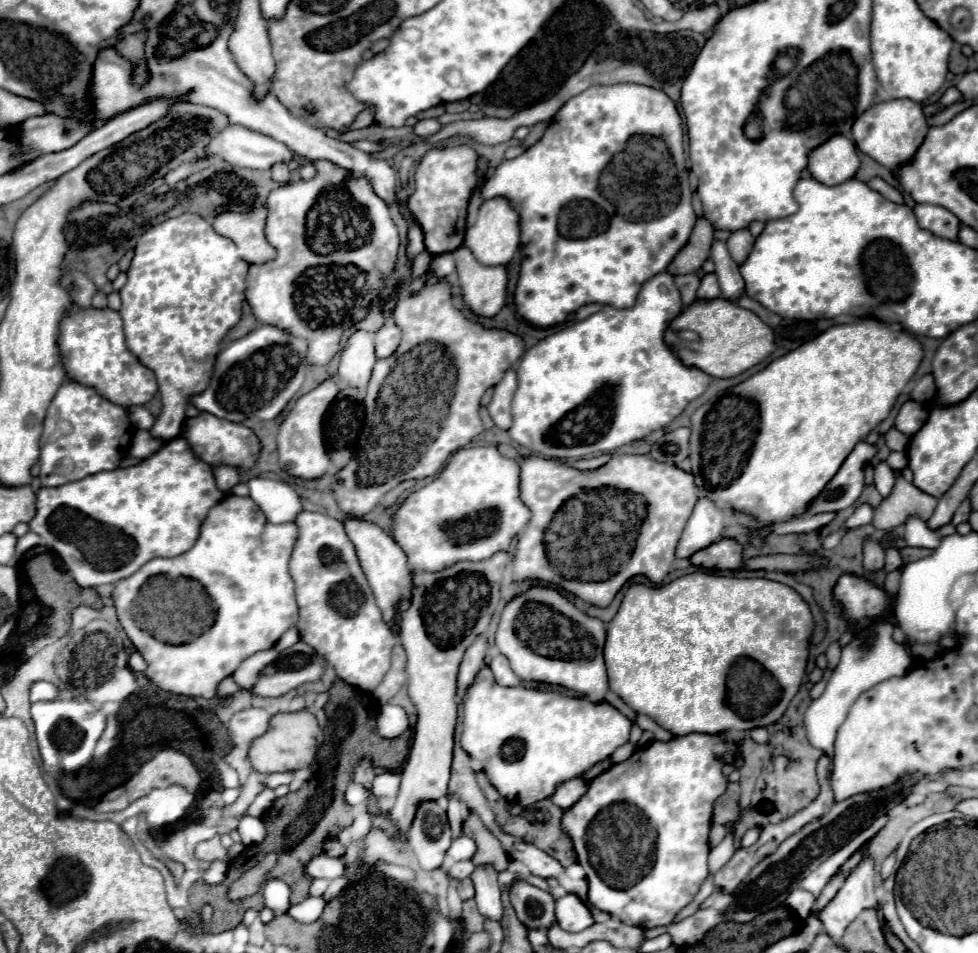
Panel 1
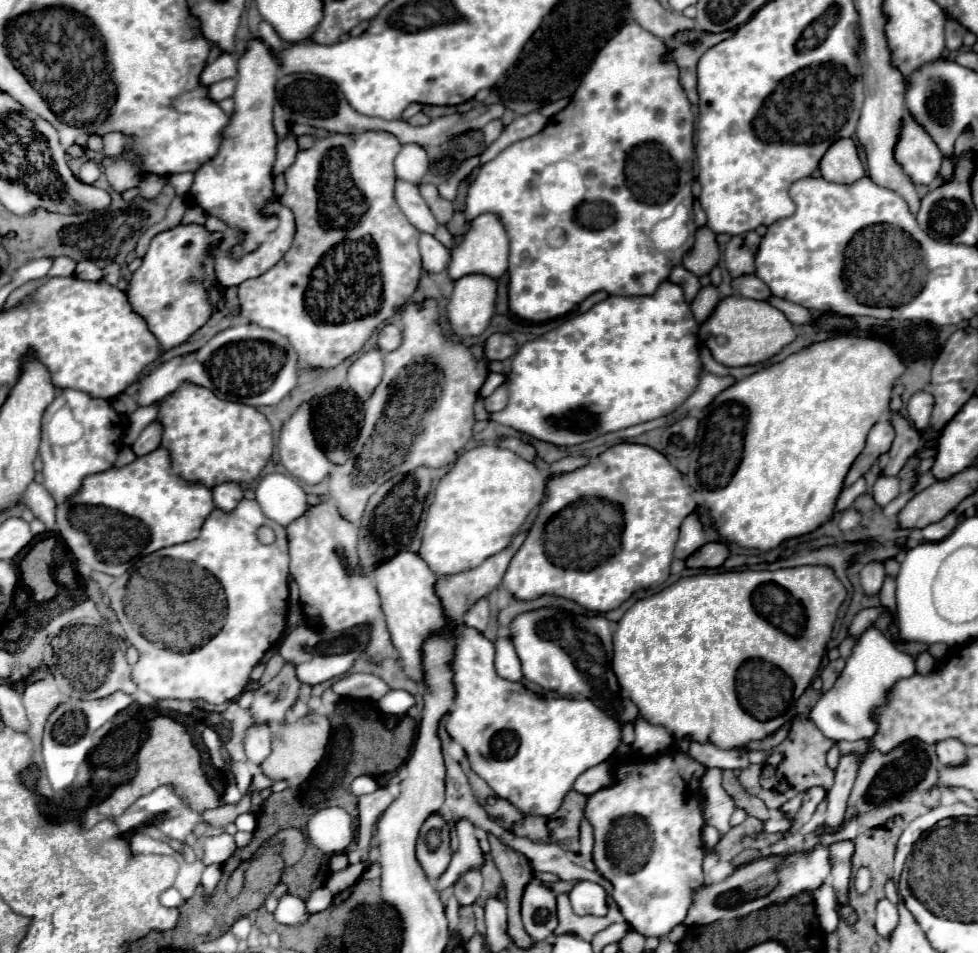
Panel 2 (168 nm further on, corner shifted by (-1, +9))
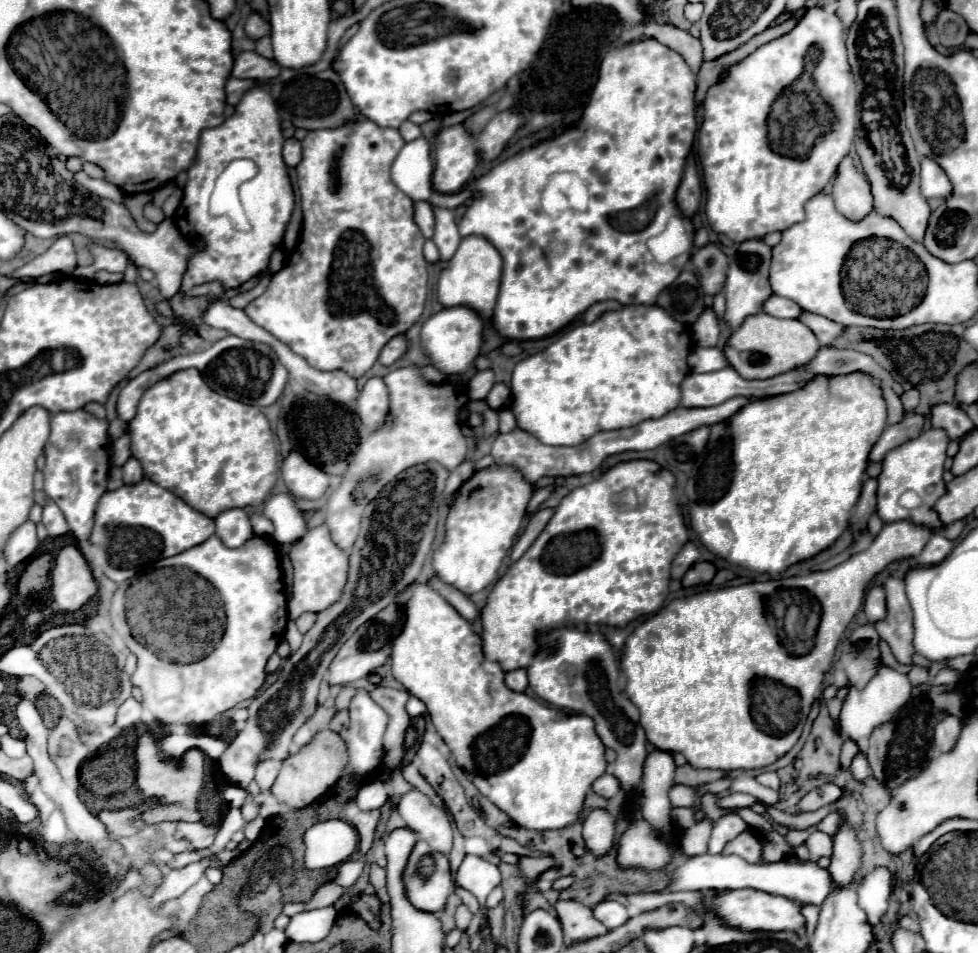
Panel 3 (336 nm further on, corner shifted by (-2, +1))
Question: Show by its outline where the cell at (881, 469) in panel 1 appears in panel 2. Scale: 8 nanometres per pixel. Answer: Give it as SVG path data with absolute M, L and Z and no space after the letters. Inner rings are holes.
M879 476L873 486L873 500L883 508L887 506L895 496L899 496L899 478L883 478Z

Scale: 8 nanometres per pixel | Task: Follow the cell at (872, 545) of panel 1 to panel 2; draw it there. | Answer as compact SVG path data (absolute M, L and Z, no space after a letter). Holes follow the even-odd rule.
M871 562L871 564L865 564L861 568L861 588L865 590L867 596L873 596L873 594L879 594L881 586L883 586L883 580L885 580L885 570L883 570L883 564L881 562Z

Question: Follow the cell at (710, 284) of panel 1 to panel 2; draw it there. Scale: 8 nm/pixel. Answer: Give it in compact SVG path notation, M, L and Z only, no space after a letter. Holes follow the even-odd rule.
M705 286L699 290L697 298L691 302L691 310L693 310L693 316L697 318L697 324L703 324L713 314L717 302L719 302L719 296L715 286Z

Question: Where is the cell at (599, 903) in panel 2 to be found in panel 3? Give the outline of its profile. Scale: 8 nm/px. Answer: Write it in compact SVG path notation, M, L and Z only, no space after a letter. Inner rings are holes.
M602 900L596 906L592 906L592 914L596 920L600 920L608 930L622 926L622 922L626 922L628 912L620 902L614 900Z

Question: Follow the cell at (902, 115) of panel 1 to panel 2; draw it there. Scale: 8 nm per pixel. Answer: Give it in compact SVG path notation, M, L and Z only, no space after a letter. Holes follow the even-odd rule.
M911 114L905 116L905 126L895 148L895 158L915 184L929 186L939 178L943 154Z

